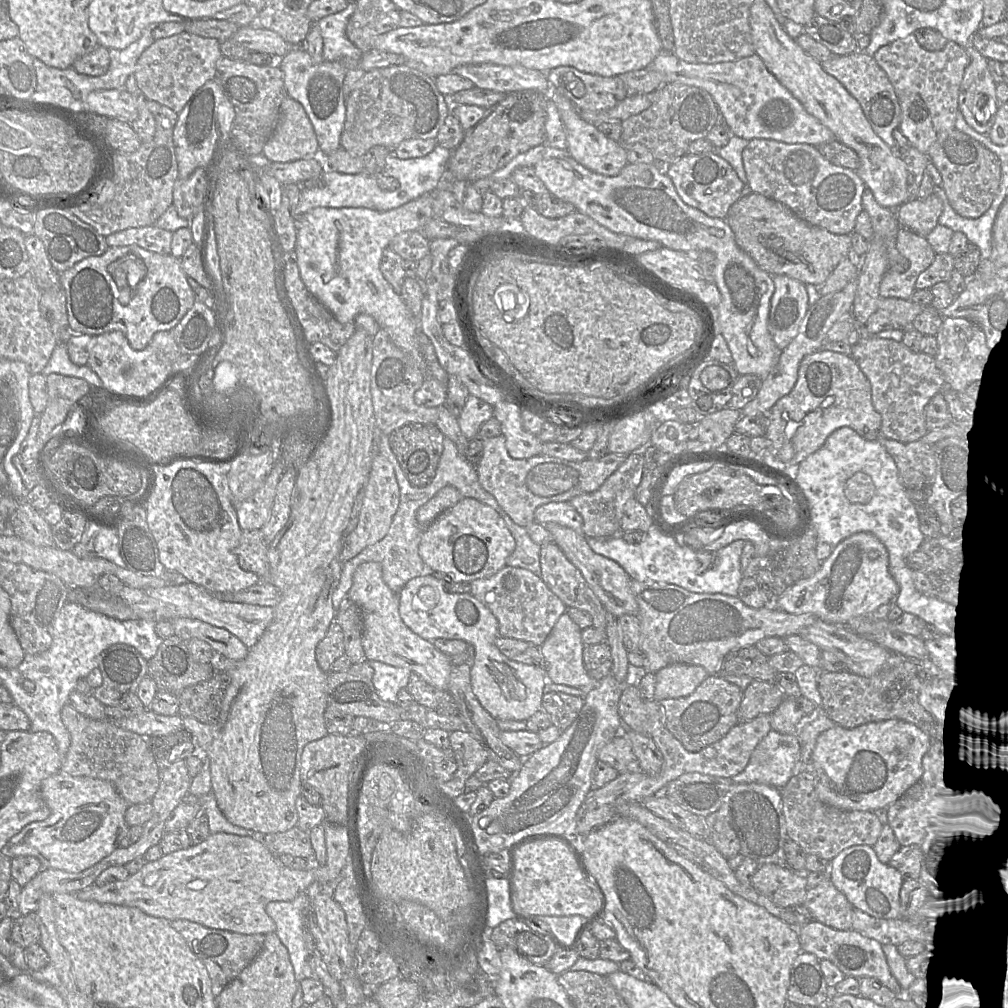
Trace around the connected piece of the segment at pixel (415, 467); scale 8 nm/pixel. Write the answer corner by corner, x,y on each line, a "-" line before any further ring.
422,423
406,424
389,434
390,447
412,486
422,488
434,479
444,437
435,424

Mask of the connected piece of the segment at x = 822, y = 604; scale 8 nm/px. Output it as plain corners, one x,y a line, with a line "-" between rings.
855,533
833,548
813,576
788,588
777,599
776,609
795,615
813,614
824,622
840,625
855,617
870,616
879,606
893,602
899,592
888,565
888,551
875,535

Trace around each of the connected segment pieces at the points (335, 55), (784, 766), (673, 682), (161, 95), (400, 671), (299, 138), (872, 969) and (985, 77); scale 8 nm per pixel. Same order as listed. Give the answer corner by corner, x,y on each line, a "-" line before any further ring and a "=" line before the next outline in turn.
351,2
344,10
323,17
317,22
323,39
323,60
359,60
362,57
362,51
346,36
347,22
355,10
356,3
=
771,730
752,751
745,769
731,779
735,784
759,783
782,789
806,766
800,760
797,735
=
670,664
655,673
654,700
681,698
692,694
709,674
697,665
=
186,31
154,41
135,66
139,92
147,100
158,102
179,114
196,91
216,74
216,62
222,57
220,42
=
367,661
374,670
372,682
380,699
399,703
397,694
407,686
412,672
407,668
394,667
379,661
=
288,96
282,101
278,124
262,154
278,163
320,157
313,126
299,102
=
815,920
798,930
801,949
814,954
819,960
829,960
835,964
846,977
872,977
894,991
897,996
902,991
896,978
892,975
882,944
865,937
855,930
837,930
=
974,46
966,48
970,62
960,86
959,110
967,124
988,135
998,113
997,83
988,68
988,59

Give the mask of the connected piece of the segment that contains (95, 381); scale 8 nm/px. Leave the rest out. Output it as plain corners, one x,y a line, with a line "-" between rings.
59,342
54,348
51,358
41,374
47,376
57,373
86,380
91,387
103,387
101,379
87,365
75,365
69,358
66,342

